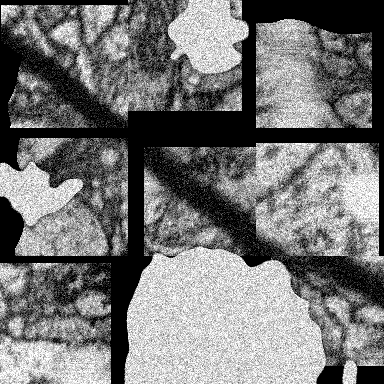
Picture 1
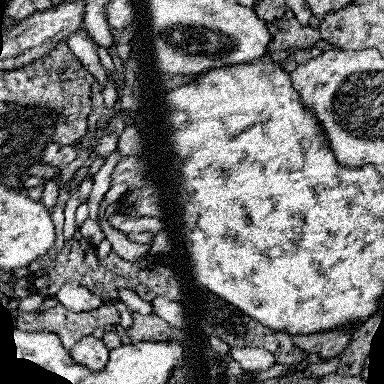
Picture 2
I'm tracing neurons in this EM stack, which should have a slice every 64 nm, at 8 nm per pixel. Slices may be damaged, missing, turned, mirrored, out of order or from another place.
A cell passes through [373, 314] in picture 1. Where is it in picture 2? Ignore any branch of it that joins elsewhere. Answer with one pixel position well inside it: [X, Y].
[255, 360]

